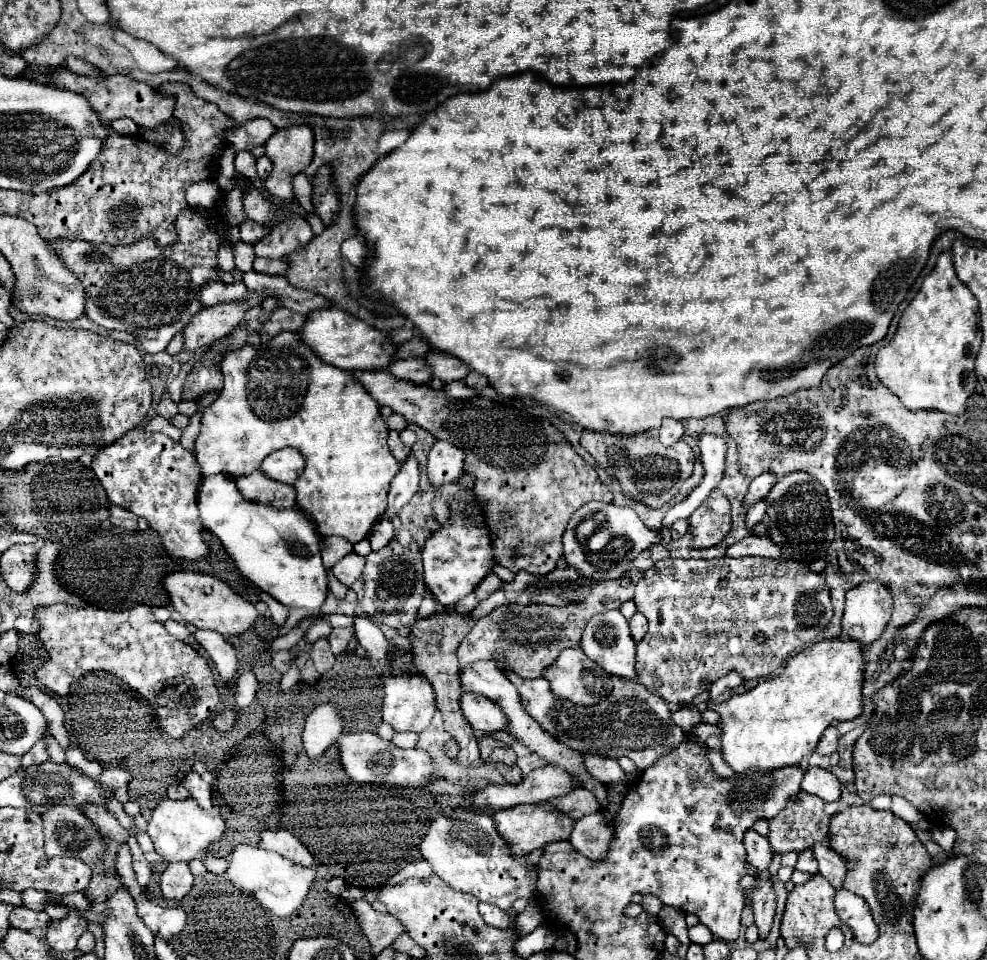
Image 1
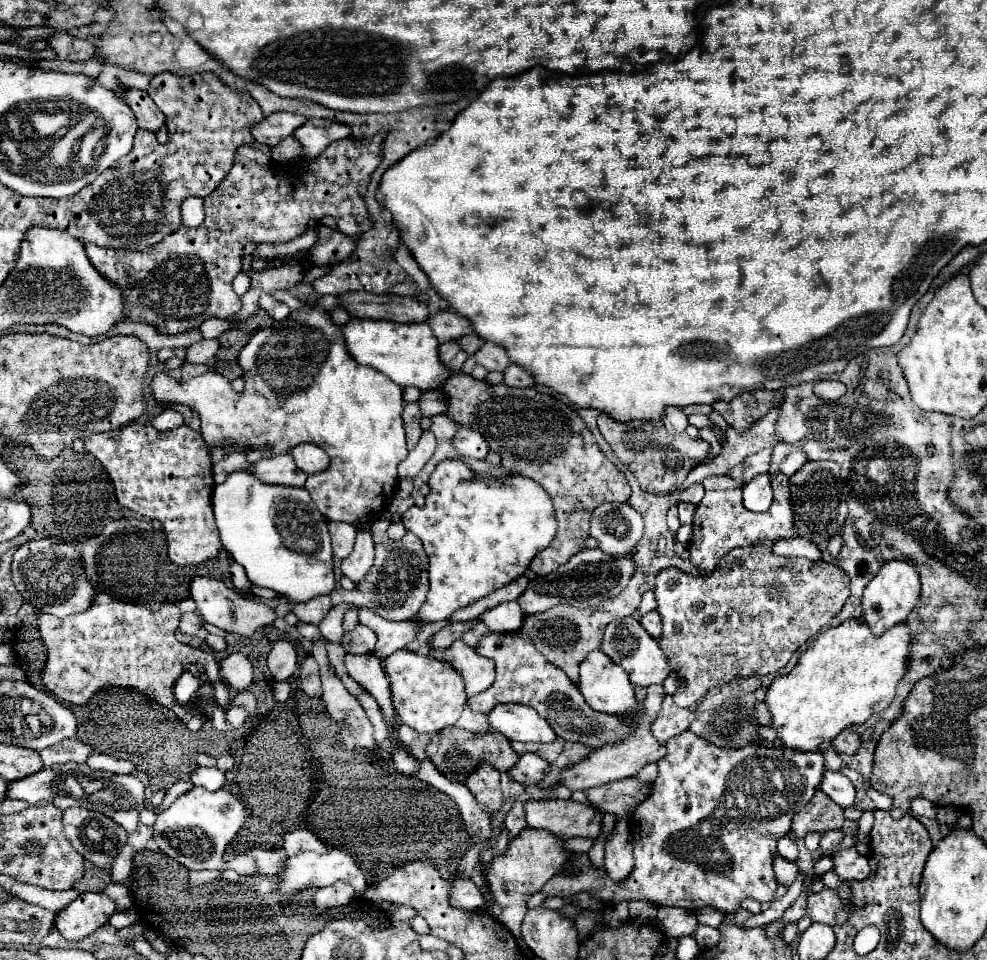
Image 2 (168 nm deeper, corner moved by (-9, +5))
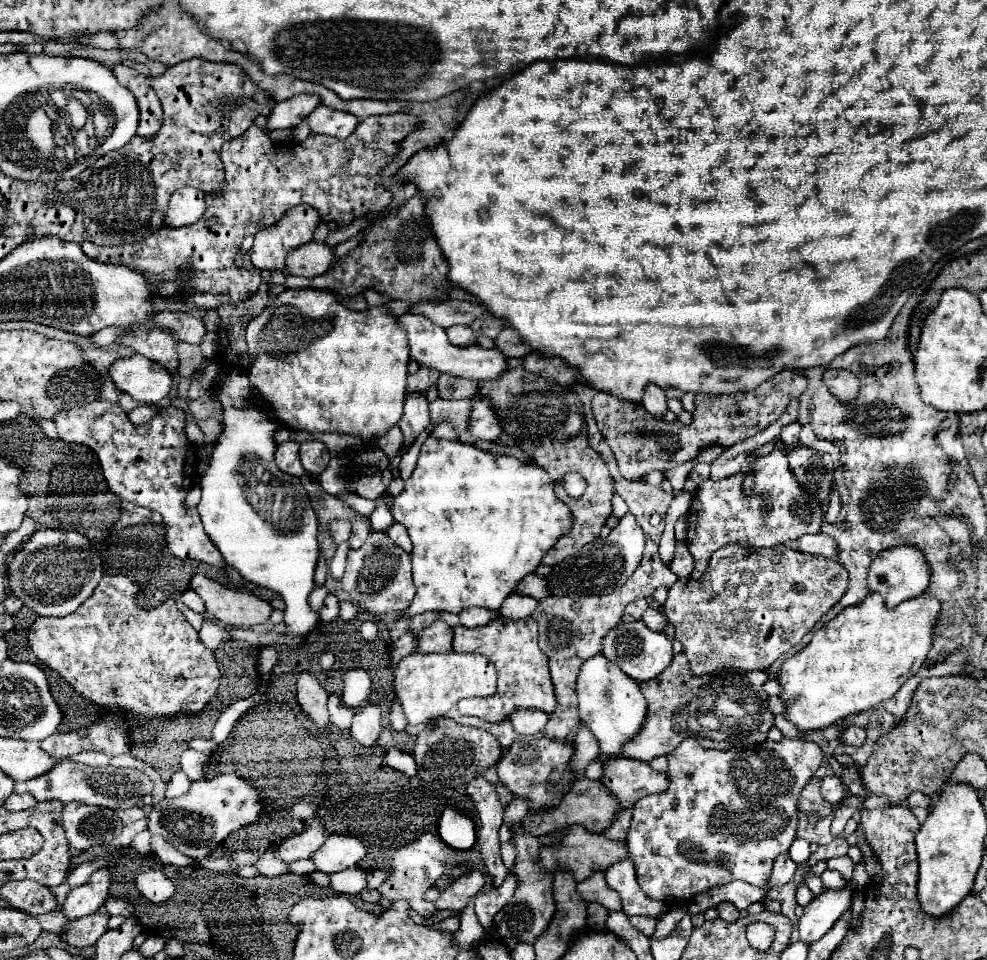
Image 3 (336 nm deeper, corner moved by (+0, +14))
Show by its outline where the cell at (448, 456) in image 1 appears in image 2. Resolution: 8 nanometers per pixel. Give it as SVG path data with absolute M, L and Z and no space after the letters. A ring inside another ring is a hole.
M459 425L459 431L453 439L453 447L459 451L459 455L469 459L485 459L485 455L489 453L485 437L479 431L469 429L465 425Z

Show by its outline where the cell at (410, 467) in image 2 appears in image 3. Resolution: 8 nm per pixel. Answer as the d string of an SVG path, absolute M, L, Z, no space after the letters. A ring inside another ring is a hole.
M408 394L406 404L404 404L404 418L398 422L398 426L402 428L402 434L404 434L404 442L402 442L400 450L398 450L398 456L408 452L410 444L426 430L428 424L430 424L430 418L428 418L428 402L426 402L426 398L422 394Z

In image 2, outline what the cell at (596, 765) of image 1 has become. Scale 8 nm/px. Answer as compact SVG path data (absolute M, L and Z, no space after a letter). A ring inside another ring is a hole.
M497 705L487 719L491 729L505 735L509 741L551 743L557 739L547 721L525 705Z

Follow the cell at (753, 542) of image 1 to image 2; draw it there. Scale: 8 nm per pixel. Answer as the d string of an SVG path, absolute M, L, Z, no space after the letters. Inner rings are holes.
M793 537L791 541L779 541L773 545L773 553L779 553L783 557L805 557L809 561L821 561L823 553L811 539Z

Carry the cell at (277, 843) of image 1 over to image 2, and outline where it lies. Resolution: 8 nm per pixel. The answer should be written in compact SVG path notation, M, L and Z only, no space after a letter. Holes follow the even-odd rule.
M309 829L289 831L285 835L283 849L287 851L287 855L297 855L303 851L315 851L315 853L327 853L329 851L329 847L321 839L317 839L317 835Z

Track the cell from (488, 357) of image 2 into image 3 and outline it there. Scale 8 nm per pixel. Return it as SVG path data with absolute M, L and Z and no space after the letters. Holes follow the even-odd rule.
M504 328L496 336L494 348L498 348L506 358L522 358L522 356L526 356L530 352L530 348L526 344L522 344L520 336L510 328Z

